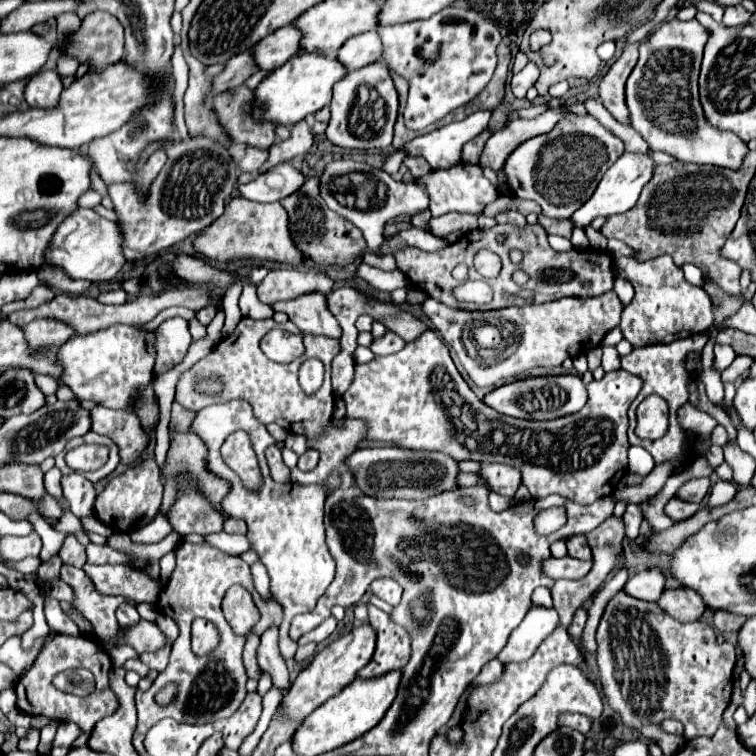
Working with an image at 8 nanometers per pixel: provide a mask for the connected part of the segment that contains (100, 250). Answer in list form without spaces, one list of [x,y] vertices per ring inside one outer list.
[[[76,209],[70,213],[52,235],[50,247],[46,249],[44,265],[62,269],[70,279],[88,281],[110,281],[118,271],[124,269],[124,255],[120,249],[122,233],[114,221],[96,215],[92,209]]]

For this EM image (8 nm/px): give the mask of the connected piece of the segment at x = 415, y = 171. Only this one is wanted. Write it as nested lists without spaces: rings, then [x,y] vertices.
[[[406,157],[404,163],[406,163],[406,167],[410,169],[412,175],[426,175],[428,171],[432,171],[430,165],[422,157]]]

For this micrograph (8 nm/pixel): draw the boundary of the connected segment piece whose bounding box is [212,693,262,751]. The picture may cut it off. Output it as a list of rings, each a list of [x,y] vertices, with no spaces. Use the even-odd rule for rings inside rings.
[[[248,693],[244,703],[232,717],[214,721],[212,725],[216,731],[224,735],[224,745],[228,749],[238,751],[242,741],[256,729],[260,715],[262,715],[262,697],[258,693]]]

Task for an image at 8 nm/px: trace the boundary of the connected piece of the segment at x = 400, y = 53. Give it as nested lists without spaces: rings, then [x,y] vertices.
[[[448,7],[426,21],[378,27],[378,33],[384,45],[382,61],[410,85],[404,121],[412,131],[422,131],[446,113],[472,101],[496,69],[496,47],[500,43],[498,25],[472,9]]]

